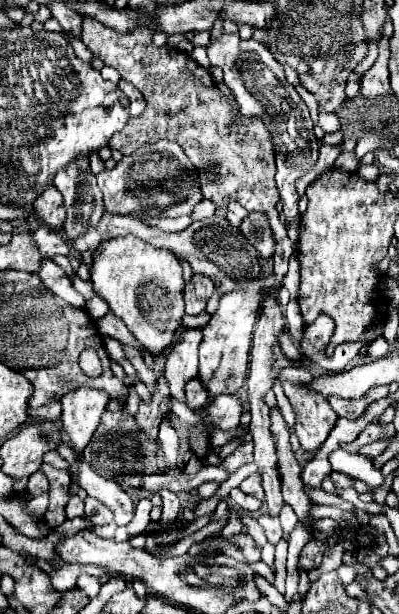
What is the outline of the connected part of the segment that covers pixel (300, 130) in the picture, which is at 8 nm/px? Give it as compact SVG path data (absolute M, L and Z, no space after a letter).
M223 33L221 39L207 45L209 61L223 69L223 83L235 93L235 99L245 117L261 115L263 123L271 133L271 141L275 145L275 163L277 163L277 189L281 201L282 212L288 220L300 218L298 208L299 197L295 193L295 181L305 175L317 161L317 137L313 133L313 121L309 117L307 105L301 101L293 85L287 81L283 67L273 59L267 47L255 39L241 41L239 35Z

